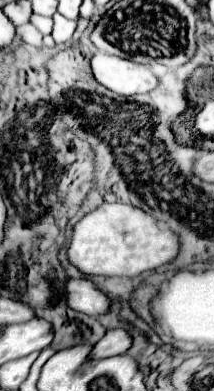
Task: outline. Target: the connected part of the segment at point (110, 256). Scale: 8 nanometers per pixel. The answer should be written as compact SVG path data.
M109 203L101 205L89 215L85 215L71 235L67 247L67 259L83 275L103 275L103 277L135 277L143 271L153 271L163 263L177 257L177 235L167 227L161 227L157 219L145 215L145 211L125 205Z

